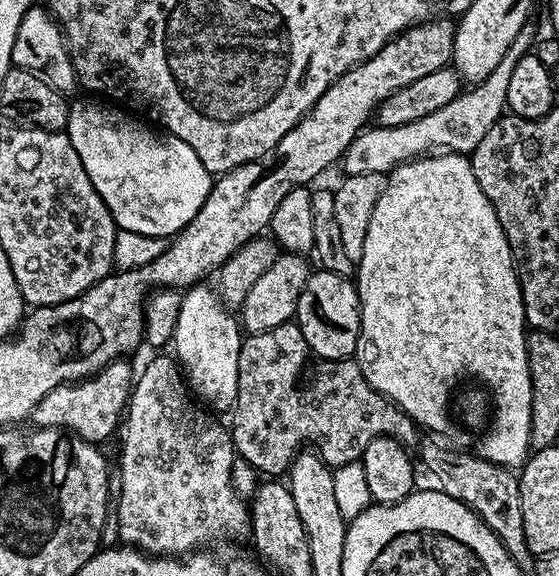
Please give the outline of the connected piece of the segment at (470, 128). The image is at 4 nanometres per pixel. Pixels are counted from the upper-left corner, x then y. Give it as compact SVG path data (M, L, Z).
M521 34L513 45L506 51L500 65L494 72L479 84L469 87L466 94L455 96L446 106L434 110L434 114L426 114L426 118L418 118L418 122L406 122L406 126L368 126L349 144L342 157L344 172L349 176L358 174L385 174L392 171L407 160L417 159L425 154L435 153L437 150L470 154L486 138L490 126L498 122L505 115L508 99L506 90L510 87L510 74L514 66L529 51L527 35Z

